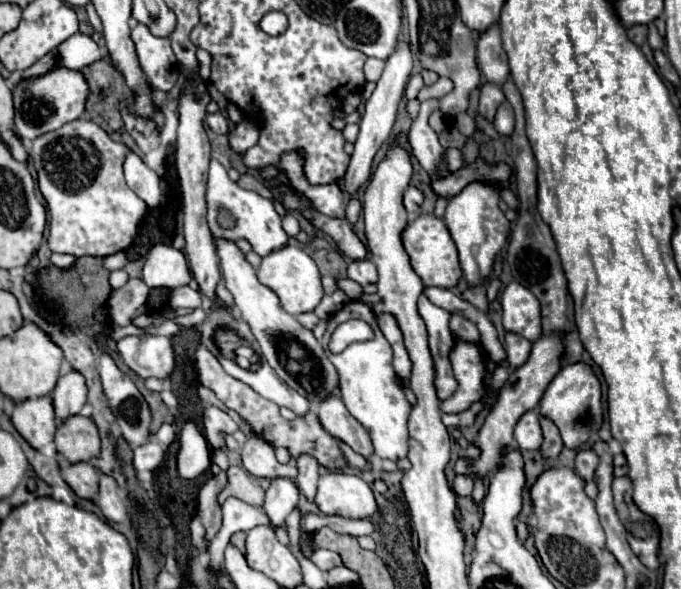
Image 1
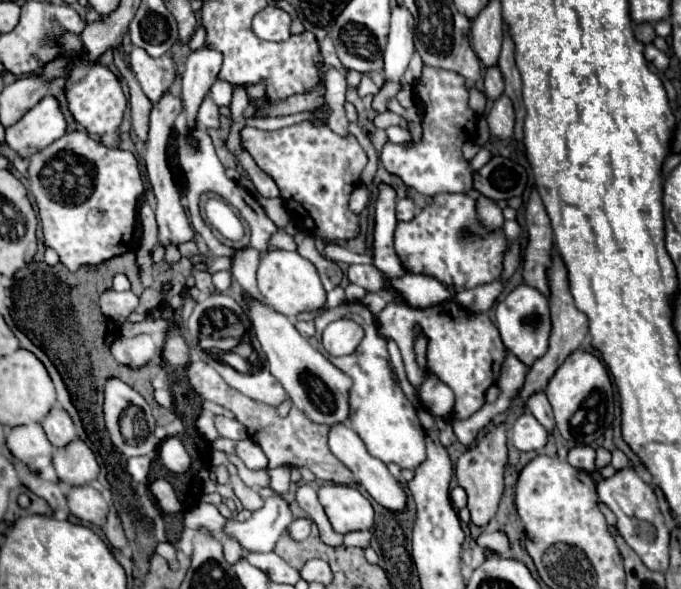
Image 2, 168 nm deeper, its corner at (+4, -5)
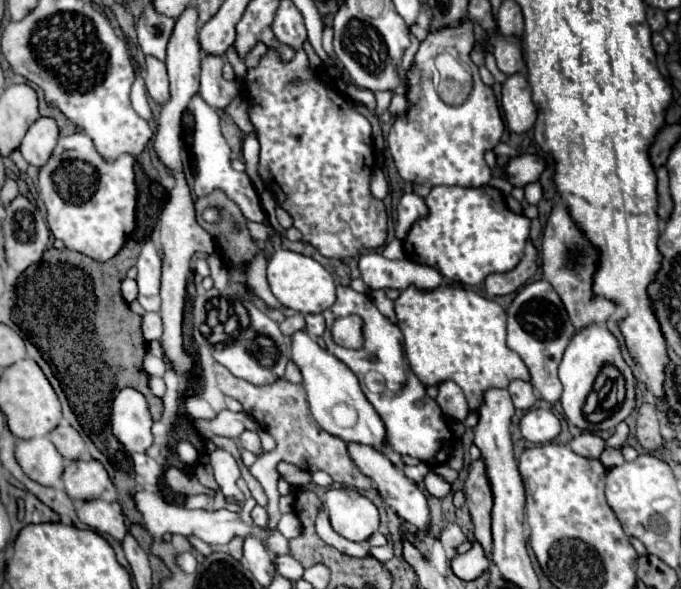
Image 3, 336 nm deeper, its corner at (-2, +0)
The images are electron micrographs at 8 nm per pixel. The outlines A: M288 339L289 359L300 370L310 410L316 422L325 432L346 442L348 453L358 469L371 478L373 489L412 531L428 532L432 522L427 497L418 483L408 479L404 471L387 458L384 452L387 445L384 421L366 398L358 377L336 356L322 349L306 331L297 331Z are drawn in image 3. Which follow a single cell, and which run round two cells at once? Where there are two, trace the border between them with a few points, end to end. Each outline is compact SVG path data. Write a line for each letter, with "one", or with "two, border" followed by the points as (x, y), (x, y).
A: two, border (346, 444), (353, 441), (370, 445), (375, 449), (383, 451)

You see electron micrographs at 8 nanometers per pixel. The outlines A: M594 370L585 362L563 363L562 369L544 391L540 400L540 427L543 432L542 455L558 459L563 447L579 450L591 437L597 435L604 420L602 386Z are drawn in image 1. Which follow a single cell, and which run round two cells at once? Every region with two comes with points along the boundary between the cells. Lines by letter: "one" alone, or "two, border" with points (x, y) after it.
A: two, border (541, 415), (545, 415), (557, 428), (563, 446)

